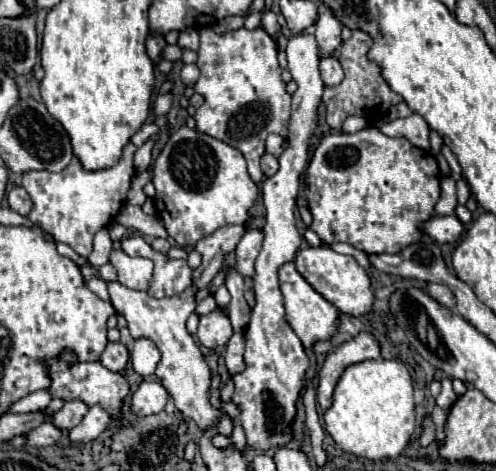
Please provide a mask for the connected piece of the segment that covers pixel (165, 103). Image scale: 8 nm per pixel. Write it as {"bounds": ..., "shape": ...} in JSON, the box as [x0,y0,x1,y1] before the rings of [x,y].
{"bounds":[154,92,172,116],"shape":[[[168,92],[168,94],[160,94],[160,96],[156,98],[156,102],[154,102],[154,112],[156,112],[156,116],[166,114],[170,108],[172,108],[172,94],[170,94],[170,92]]]}

